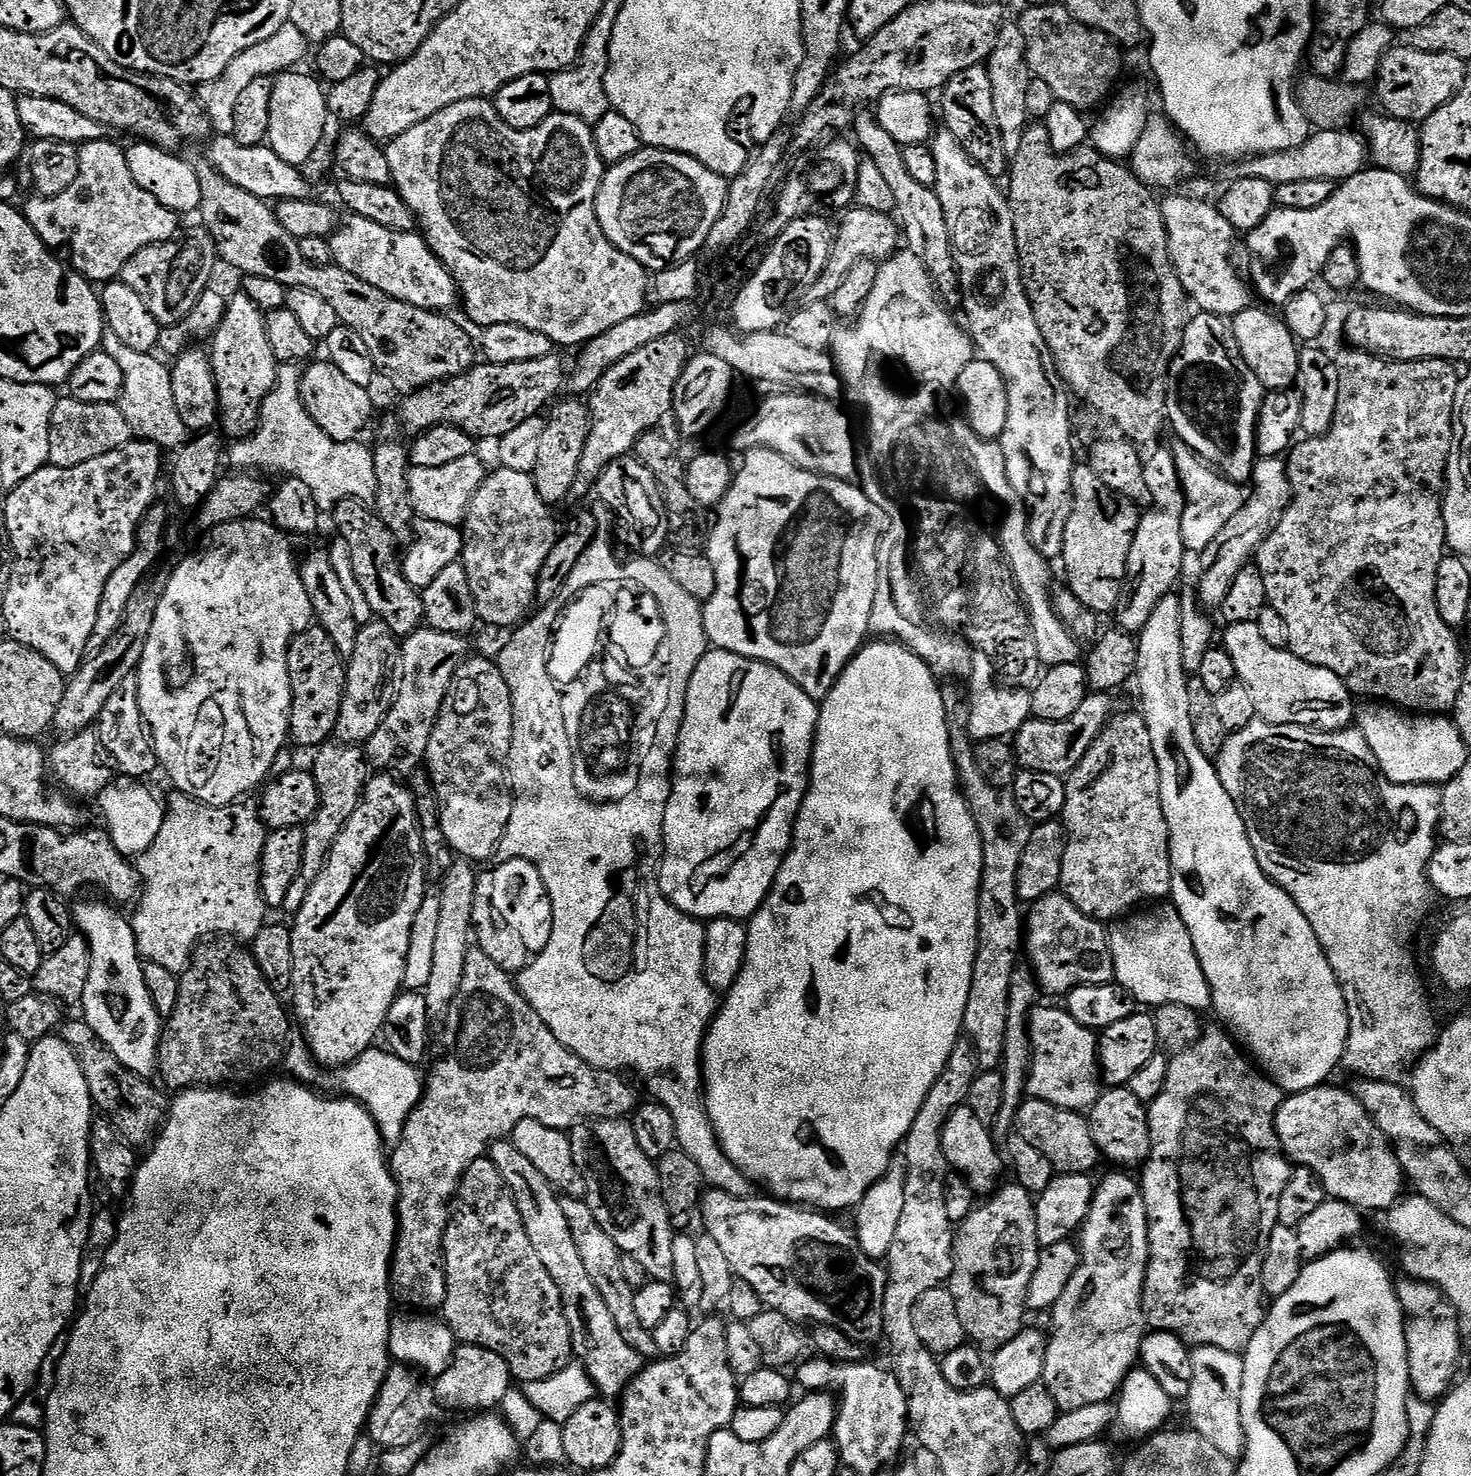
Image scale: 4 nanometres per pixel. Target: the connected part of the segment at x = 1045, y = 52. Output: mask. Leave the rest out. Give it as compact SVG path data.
M1050 2L1046 6L1033 3L1018 17L1018 23L1026 38L1028 71L1048 83L1058 100L1089 110L1109 99L1124 68L1124 60L1120 57L1121 45L1106 34L1075 20L1060 2Z

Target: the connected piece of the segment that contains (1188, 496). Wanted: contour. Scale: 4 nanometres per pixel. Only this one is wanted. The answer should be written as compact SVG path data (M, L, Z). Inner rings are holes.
M1176 442L1171 445L1174 466L1177 467L1178 478L1184 491L1184 513L1182 514L1182 538L1185 549L1189 553L1202 554L1210 542L1221 532L1222 526L1230 522L1230 517L1244 505L1245 493L1241 485L1220 475L1211 464L1190 446Z

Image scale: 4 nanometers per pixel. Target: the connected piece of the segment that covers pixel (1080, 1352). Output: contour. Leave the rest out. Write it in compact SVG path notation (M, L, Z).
M1112 1170L1109 1176L1104 1176L1096 1184L1096 1193L1092 1196L1092 1205L1088 1211L1084 1225L1080 1227L1078 1233L1078 1247L1080 1250L1080 1265L1078 1270L1074 1270L1074 1278L1066 1282L1066 1290L1062 1290L1062 1298L1050 1309L1053 1328L1050 1328L1048 1338L1048 1349L1046 1350L1046 1366L1044 1367L1044 1379L1042 1383L1054 1394L1054 1402L1058 1402L1061 1412L1070 1410L1082 1410L1084 1406L1094 1406L1095 1404L1109 1403L1119 1393L1124 1385L1124 1379L1128 1377L1137 1367L1140 1359L1140 1347L1146 1335L1146 1321L1144 1319L1144 1279L1148 1269L1148 1255L1150 1246L1148 1245L1148 1219L1146 1218L1146 1202L1142 1198L1140 1181L1135 1175L1124 1170Z

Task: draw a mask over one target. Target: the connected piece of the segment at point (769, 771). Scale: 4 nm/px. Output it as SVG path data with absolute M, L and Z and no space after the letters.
M719 650L705 652L703 658L698 662L694 674L688 679L688 689L684 695L684 721L680 724L680 737L676 743L676 755L672 761L672 793L668 796L668 805L666 806L666 814L664 815L664 838L662 841L664 857L661 860L659 857L658 860L660 892L675 908L682 910L687 916L691 916L701 922L707 922L709 920L739 920L744 922L760 908L761 902L768 897L768 891L772 888L772 880L776 876L776 871L780 868L780 862L783 860L785 852L788 851L792 843L792 826L796 822L796 812L800 809L800 804L804 801L804 793L808 790L808 774L812 763L812 741L816 739L816 723L819 717L820 709L817 701L811 700L793 680L786 678L786 674L782 674L782 670L778 670L761 660L751 660L733 652L722 652Z

